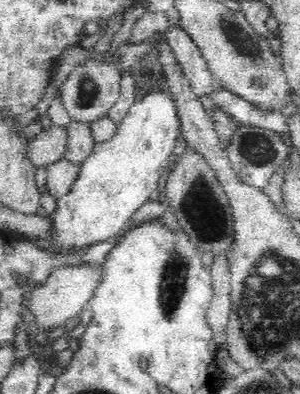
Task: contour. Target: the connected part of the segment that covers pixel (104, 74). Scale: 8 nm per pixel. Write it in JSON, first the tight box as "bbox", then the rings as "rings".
{"bbox":[57,40,121,122],"rings":[[[91,40],[87,45],[80,45],[87,49],[87,60],[83,64],[77,64],[69,74],[67,79],[57,89],[57,98],[61,100],[63,108],[70,114],[71,119],[77,119],[85,122],[108,117],[110,108],[115,106],[118,98],[121,96],[121,73],[115,64],[108,59],[101,58],[101,54],[93,47]]]}

